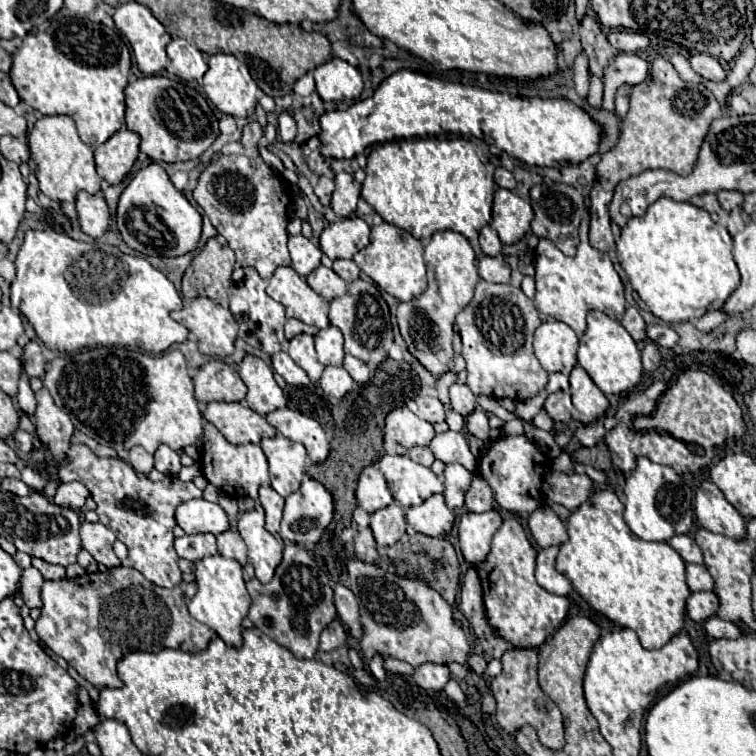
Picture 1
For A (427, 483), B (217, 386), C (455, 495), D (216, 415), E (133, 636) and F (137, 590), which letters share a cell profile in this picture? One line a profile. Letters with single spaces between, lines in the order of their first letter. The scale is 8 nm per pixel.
A
B
C
D
E F

